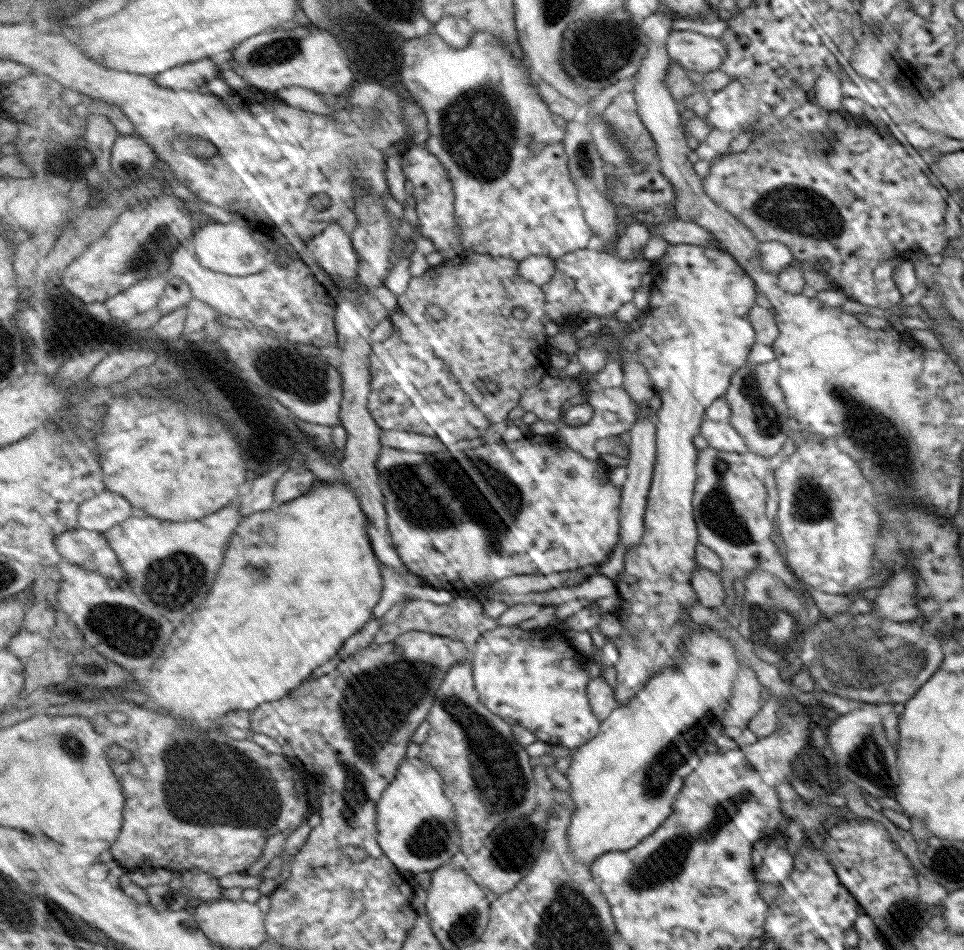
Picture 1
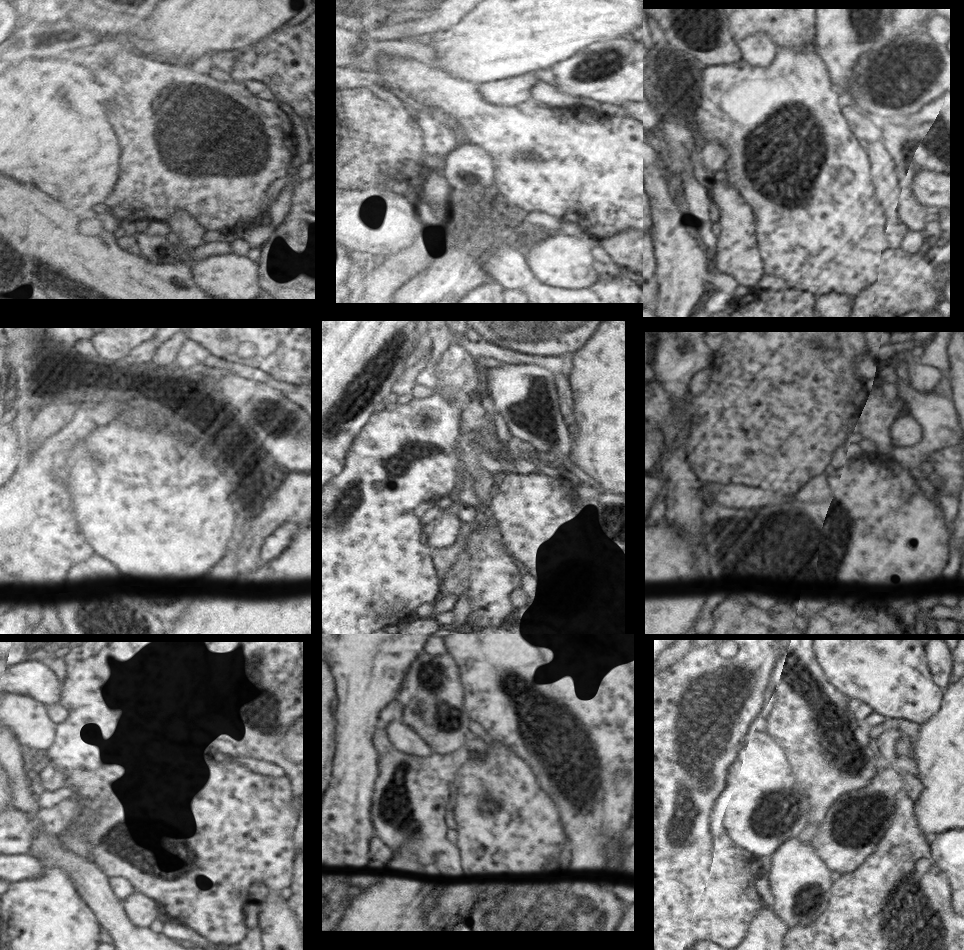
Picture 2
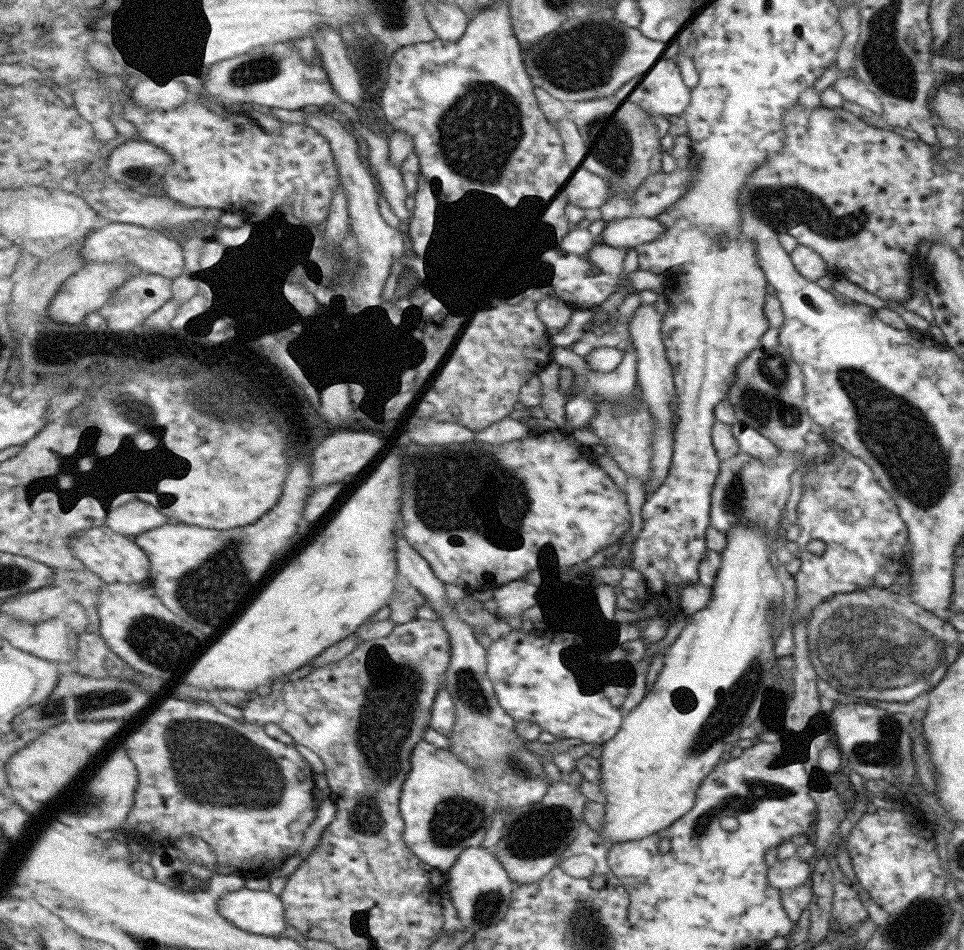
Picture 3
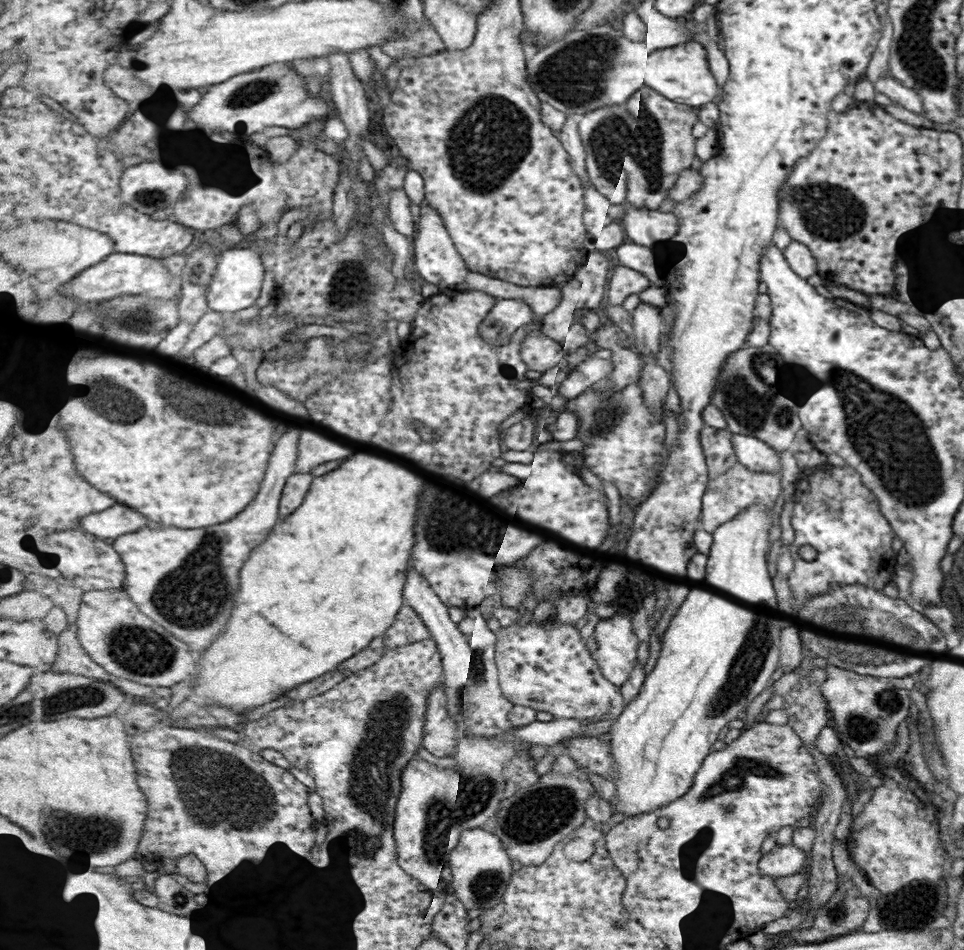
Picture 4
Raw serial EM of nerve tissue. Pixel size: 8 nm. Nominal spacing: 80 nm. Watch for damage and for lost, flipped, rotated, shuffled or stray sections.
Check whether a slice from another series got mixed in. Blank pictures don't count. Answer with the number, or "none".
none

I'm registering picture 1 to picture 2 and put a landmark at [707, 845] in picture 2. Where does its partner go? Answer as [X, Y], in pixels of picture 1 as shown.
[380, 834]

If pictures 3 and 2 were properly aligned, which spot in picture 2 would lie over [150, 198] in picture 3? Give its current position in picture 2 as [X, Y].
[491, 203]

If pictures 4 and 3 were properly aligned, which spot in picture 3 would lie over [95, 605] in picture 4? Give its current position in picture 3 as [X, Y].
[120, 600]

